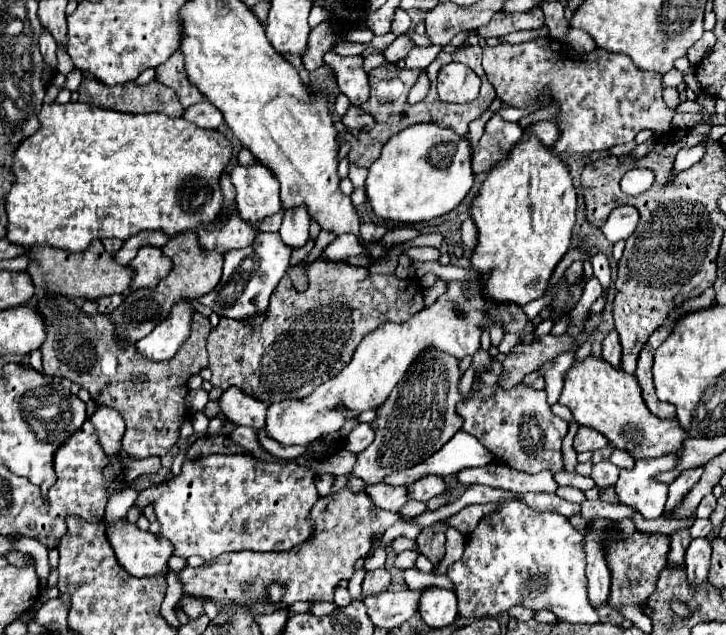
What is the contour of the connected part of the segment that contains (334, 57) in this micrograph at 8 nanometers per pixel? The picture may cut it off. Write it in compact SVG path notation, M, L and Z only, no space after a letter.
M326 52L324 62L334 68L340 94L344 94L354 106L362 106L368 100L368 92L370 92L368 74L362 68L362 56L344 58L334 52Z

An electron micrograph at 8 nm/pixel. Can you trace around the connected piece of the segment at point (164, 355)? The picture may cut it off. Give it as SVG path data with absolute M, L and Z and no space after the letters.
M188 298L176 302L164 322L160 322L148 336L136 342L138 352L150 360L170 360L190 336L190 322L194 308Z

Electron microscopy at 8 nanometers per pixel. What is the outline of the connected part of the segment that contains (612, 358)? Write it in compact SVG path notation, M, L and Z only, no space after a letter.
M610 332L604 342L602 342L602 358L614 366L620 368L620 356L622 356L622 348L620 348L620 338L616 332Z

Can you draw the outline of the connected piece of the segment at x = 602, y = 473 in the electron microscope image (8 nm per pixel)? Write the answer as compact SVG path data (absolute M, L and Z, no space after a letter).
M604 460L604 462L594 464L590 476L592 476L592 480L596 482L598 492L604 492L608 486L612 486L612 484L618 480L618 472L620 472L618 466L614 466L612 462Z

